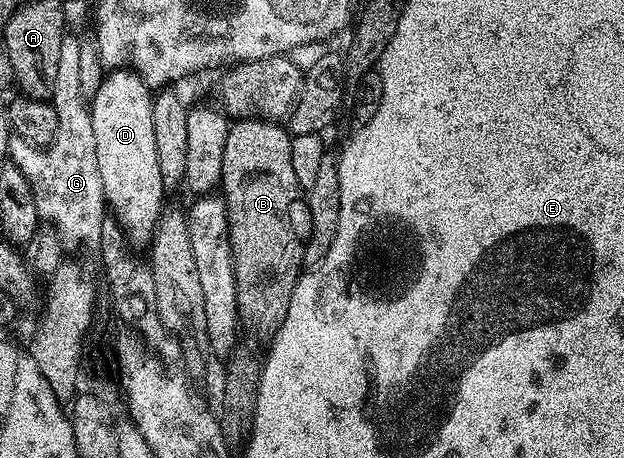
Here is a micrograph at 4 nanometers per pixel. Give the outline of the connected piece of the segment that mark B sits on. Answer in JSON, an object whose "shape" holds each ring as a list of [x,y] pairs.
{"shape":[[[246,117],[232,122],[227,131],[227,147],[223,147],[223,175],[219,186],[220,196],[225,202],[227,219],[229,220],[229,246],[233,252],[233,266],[235,267],[235,287],[237,288],[237,319],[242,330],[245,329],[257,341],[272,342],[281,330],[283,319],[287,315],[287,307],[291,303],[293,289],[297,285],[297,279],[302,272],[305,241],[309,237],[309,215],[306,205],[306,194],[301,188],[299,179],[295,179],[295,170],[291,168],[291,137],[284,128],[281,129],[276,120],[262,119],[260,117]]]}

